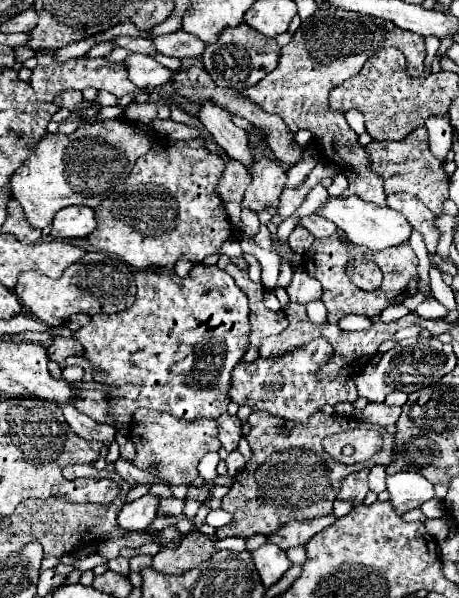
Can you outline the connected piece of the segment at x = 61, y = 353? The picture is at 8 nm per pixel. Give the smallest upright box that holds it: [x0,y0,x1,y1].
[47,338,83,364]

